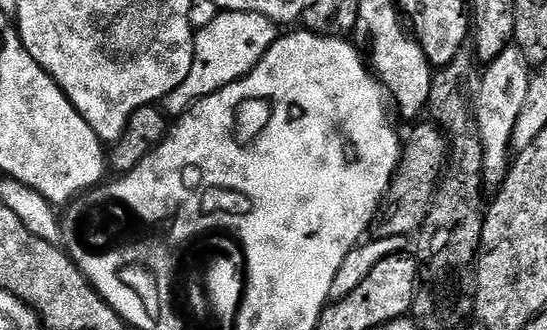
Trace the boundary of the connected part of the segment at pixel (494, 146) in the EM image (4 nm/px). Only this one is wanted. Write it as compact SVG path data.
M514 46L507 47L485 67L485 70L476 98L474 102L472 100L472 109L477 118L479 136L483 146L483 177L487 183L489 180L494 186L499 183L500 173L508 162L511 147L510 138L516 116L520 112L526 92L528 92L530 72L518 48Z

